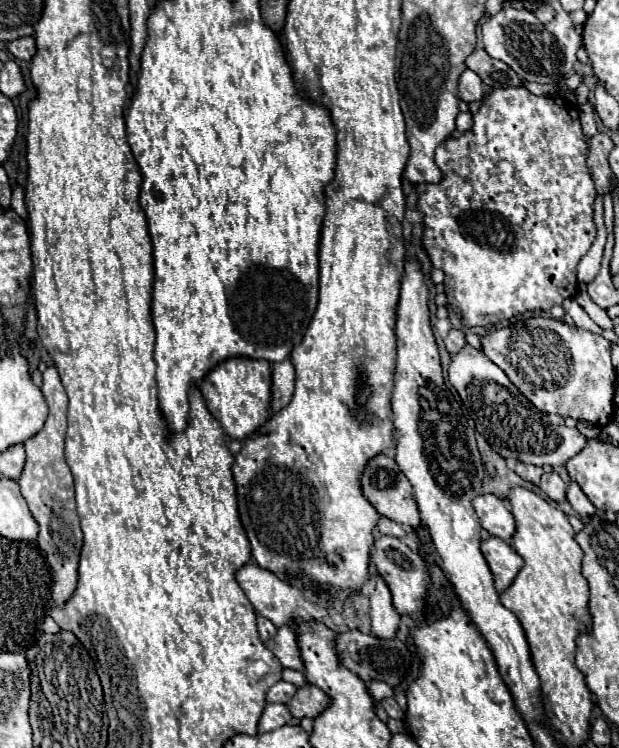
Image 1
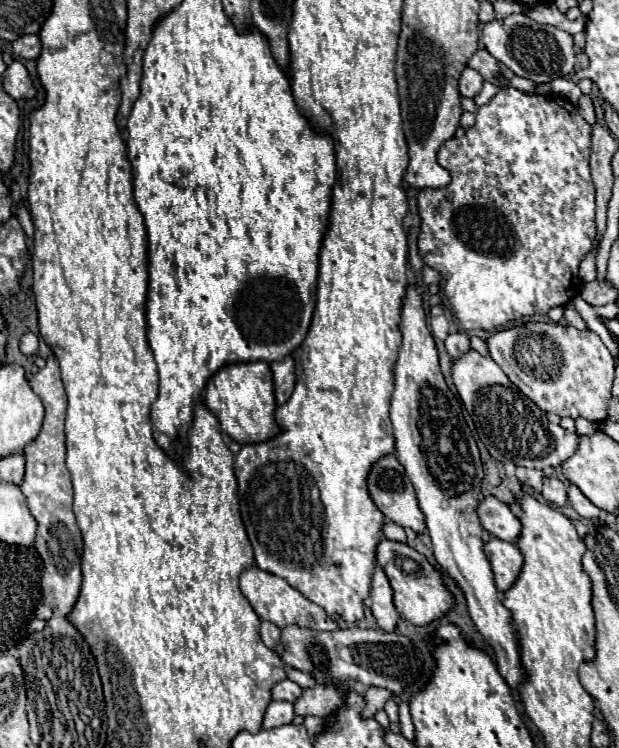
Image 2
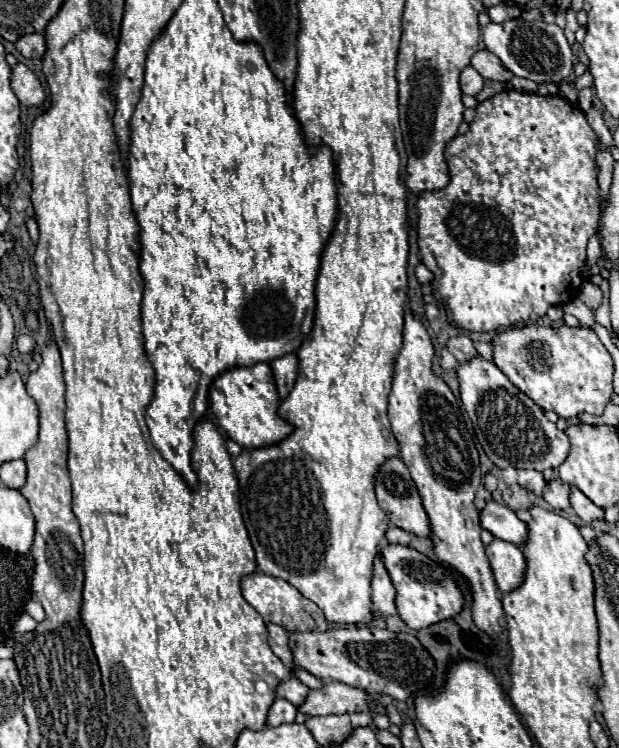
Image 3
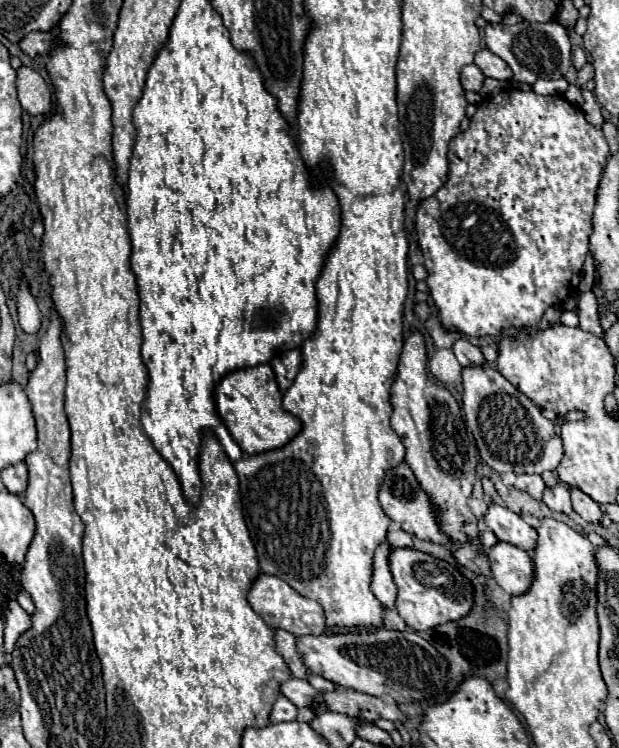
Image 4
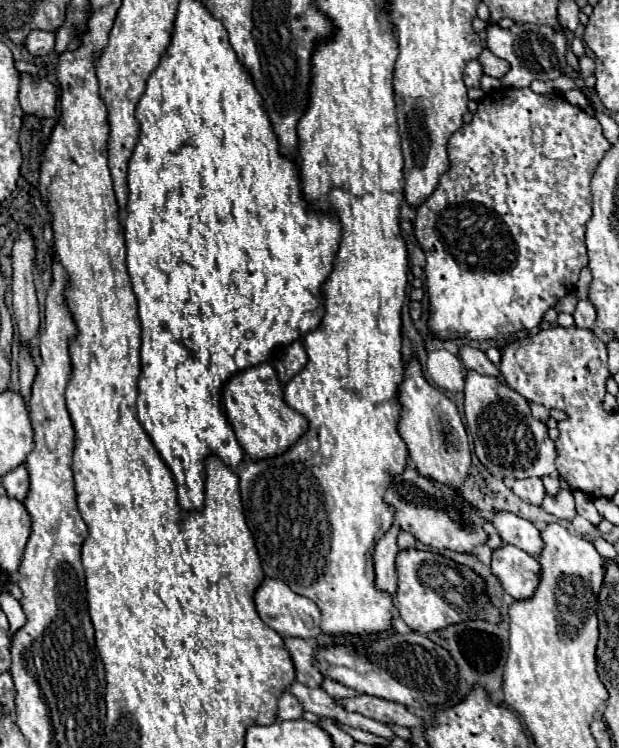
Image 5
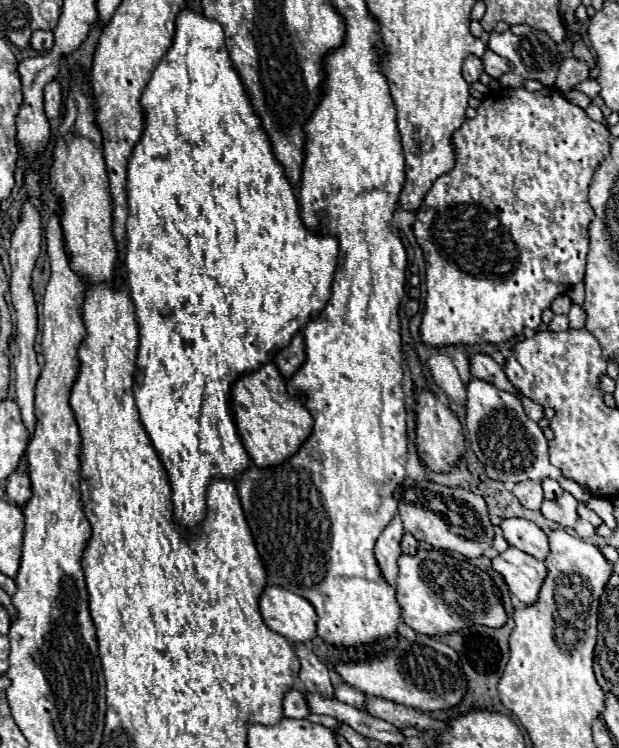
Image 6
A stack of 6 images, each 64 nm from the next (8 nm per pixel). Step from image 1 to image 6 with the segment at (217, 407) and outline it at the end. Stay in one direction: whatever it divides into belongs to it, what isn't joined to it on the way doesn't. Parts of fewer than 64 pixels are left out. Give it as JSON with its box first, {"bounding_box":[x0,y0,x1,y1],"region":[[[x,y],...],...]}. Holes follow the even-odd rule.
{"bounding_box":[230,362,312,468],"region":[[[272,362],[240,376],[232,386],[230,404],[240,440],[252,462],[260,468],[280,464],[292,456],[312,432],[312,416],[296,398],[286,392],[286,380],[280,376],[278,368]]]}

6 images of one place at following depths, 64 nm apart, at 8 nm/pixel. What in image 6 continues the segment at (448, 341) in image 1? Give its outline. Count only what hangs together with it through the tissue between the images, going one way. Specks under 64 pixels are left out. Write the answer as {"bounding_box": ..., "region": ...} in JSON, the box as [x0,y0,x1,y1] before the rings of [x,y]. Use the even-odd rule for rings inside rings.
{"bounding_box":[470,354,520,396],"region":[[[470,354],[470,372],[474,378],[488,380],[490,384],[496,384],[496,388],[520,396],[518,390],[508,382],[502,366],[496,364],[488,354]]]}

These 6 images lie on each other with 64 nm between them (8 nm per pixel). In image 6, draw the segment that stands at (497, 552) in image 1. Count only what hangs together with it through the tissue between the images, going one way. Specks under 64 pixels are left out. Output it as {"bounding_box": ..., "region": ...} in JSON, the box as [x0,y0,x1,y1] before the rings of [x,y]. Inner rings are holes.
{"bounding_box":[492,546,546,604],"region":[[[510,546],[506,552],[492,558],[492,568],[502,574],[512,596],[522,604],[534,604],[540,592],[540,586],[546,576],[544,562],[534,556]]]}

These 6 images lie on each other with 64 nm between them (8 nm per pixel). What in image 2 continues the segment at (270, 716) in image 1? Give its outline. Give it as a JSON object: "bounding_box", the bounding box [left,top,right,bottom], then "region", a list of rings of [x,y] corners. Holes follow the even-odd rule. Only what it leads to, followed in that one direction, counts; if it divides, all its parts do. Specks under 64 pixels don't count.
{"bounding_box":[262,702,294,730],"region":[[[270,702],[266,708],[266,714],[264,714],[262,728],[272,730],[276,726],[290,724],[292,718],[294,718],[294,706],[290,702]]]}

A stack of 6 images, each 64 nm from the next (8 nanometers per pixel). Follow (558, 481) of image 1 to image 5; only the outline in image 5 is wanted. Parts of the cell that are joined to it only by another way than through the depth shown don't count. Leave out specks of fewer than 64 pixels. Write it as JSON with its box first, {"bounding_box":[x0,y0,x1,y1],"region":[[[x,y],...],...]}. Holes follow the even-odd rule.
{"bounding_box":[542,486,576,520],"region":[[[564,486],[558,494],[550,496],[546,494],[544,502],[542,502],[542,508],[550,514],[554,514],[556,518],[564,518],[564,520],[572,520],[576,516],[576,510],[574,510],[574,498],[572,498],[572,490],[568,486]]]}

